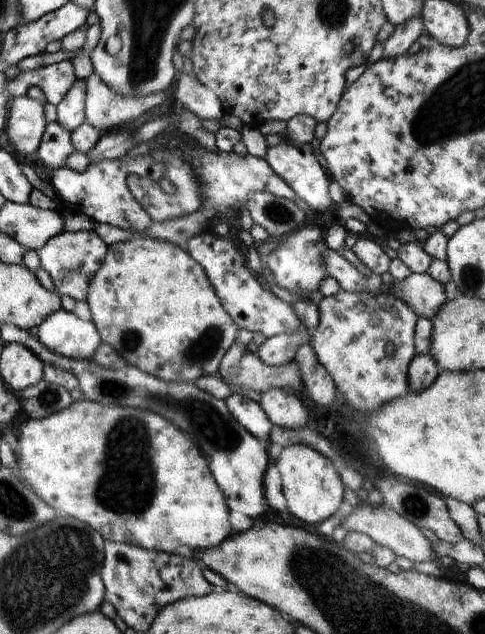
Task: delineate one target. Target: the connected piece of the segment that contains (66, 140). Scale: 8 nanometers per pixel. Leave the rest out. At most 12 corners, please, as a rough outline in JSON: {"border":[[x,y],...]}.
{"border":[[47,123],[37,151],[50,171],[74,152],[71,133]]}

